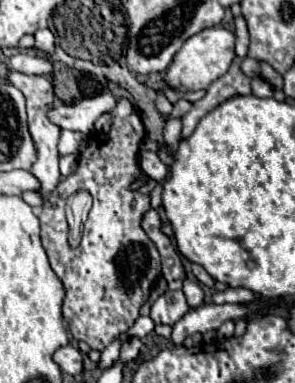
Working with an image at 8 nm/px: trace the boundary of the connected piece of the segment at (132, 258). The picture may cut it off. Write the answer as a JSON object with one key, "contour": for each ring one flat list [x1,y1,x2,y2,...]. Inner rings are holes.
{"contour":[[120,97,114,111,110,111,110,115,112,115,110,131,96,133,88,139,86,149,78,157,78,167,76,167,74,175,64,179,56,187,56,191,52,191,52,195,48,195,44,199,42,211,38,215,40,225,42,225,42,235,40,235,42,247,48,255,52,271,58,275,58,279,62,281,64,291,66,291,66,297,62,303,62,315,64,315,66,323,70,325,68,331,76,341,84,341,90,349,98,349,98,351,108,347,114,337,128,331,128,327,136,321,142,303,150,297,152,285,160,277,160,253,154,247,154,241,142,229,142,215,146,211,150,211,150,193,156,187,156,181,146,177,142,187,132,189,132,183,144,175,144,171,138,163,138,147,140,147,142,139,146,137,146,129,144,129,144,123,140,121,138,109,134,107,134,103,128,97],[78,189,86,189,94,197,94,205,90,209,86,225,84,225,84,235,82,235,80,247,70,249,68,239,66,239,68,237,68,223,66,223,66,215,64,215,64,203]]}

